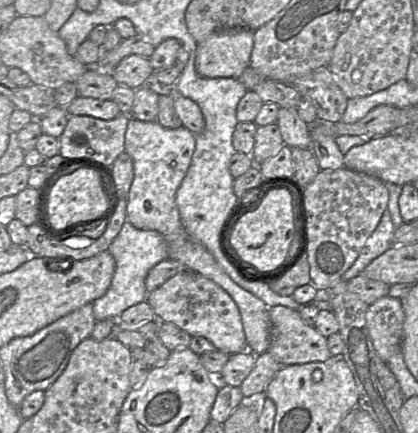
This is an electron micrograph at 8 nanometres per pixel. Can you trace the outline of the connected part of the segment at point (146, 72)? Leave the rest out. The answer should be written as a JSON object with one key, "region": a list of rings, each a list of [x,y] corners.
{"region":[[[129,55],[111,69],[111,72],[119,85],[136,90],[148,84],[153,77],[154,69],[149,58]]]}

